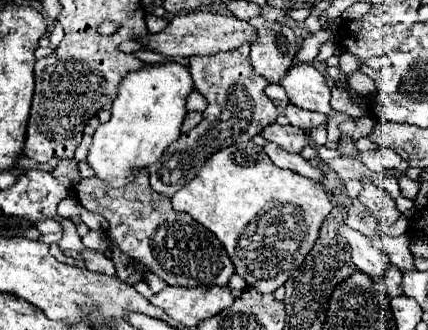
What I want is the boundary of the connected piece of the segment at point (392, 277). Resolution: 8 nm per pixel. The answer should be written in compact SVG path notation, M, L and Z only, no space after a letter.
M389 264L389 272L385 274L385 282L387 282L387 296L395 298L395 296L401 296L403 290L401 290L401 272L399 268L395 268L393 264Z

